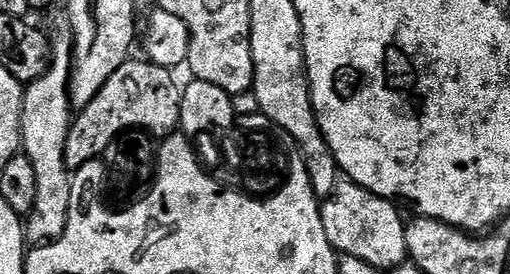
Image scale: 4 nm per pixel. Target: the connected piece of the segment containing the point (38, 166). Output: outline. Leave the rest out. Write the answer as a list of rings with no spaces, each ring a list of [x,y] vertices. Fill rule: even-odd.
[[[61,23],[51,32],[51,52],[47,71],[39,79],[28,82],[25,89],[25,102],[21,112],[21,143],[23,152],[35,166],[35,207],[27,218],[27,237],[33,243],[56,241],[63,235],[71,207],[71,170],[65,162],[65,148],[69,138],[69,129],[73,125],[75,110],[69,101],[69,80],[73,74],[73,33],[68,24]]]

